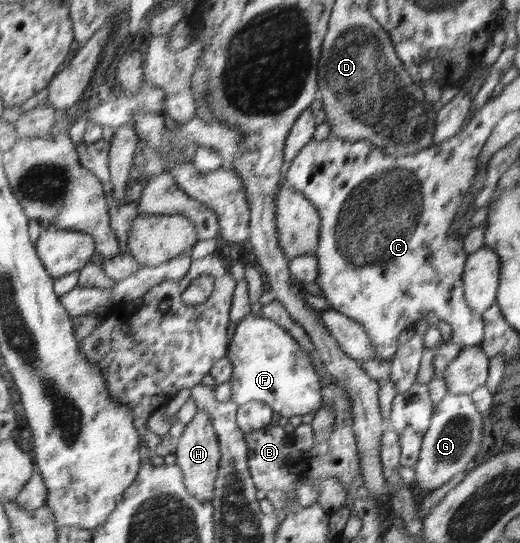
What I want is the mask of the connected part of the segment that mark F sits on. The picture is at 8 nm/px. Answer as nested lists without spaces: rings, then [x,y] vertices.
[[[248,313],[234,329],[234,337],[227,347],[228,361],[232,363],[232,375],[229,381],[231,385],[231,401],[236,405],[244,405],[251,401],[263,402],[274,412],[284,418],[304,416],[312,411],[318,412],[322,402],[322,383],[317,371],[311,363],[306,352],[304,352],[296,341],[279,327],[277,323],[261,315]]]

